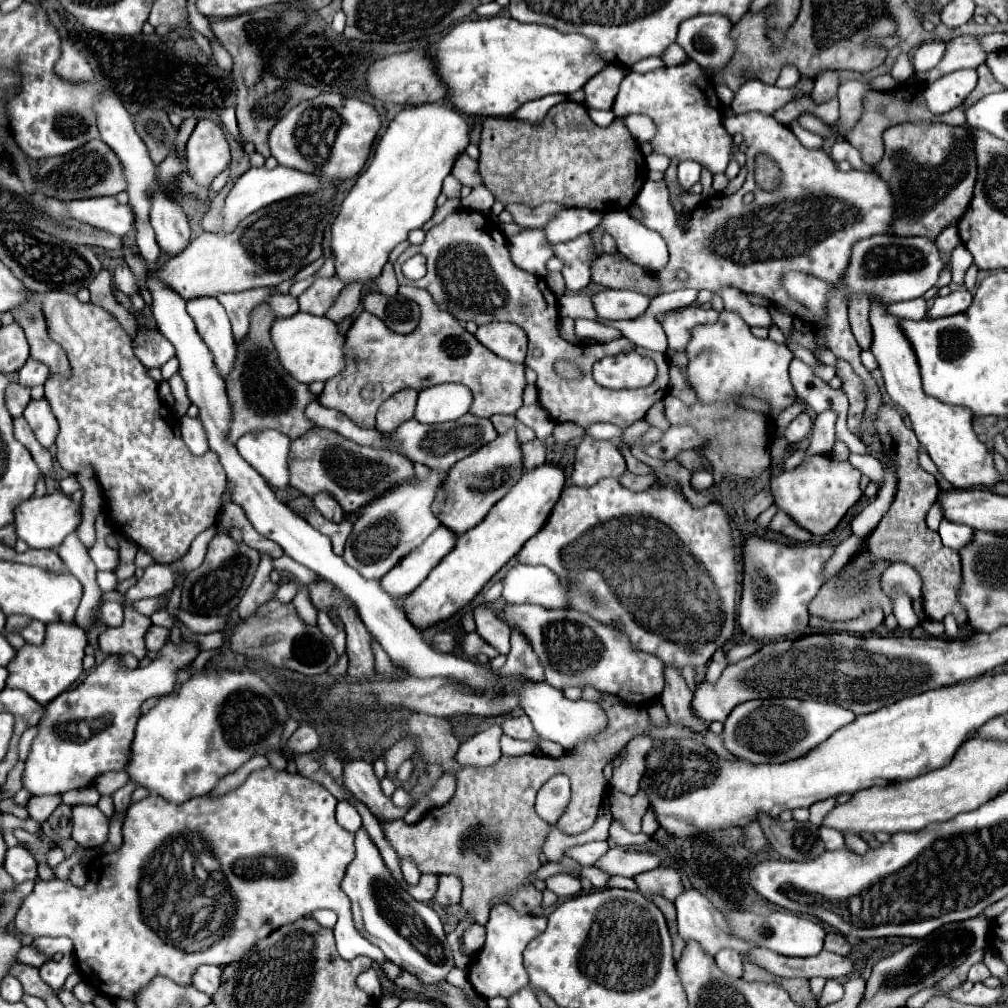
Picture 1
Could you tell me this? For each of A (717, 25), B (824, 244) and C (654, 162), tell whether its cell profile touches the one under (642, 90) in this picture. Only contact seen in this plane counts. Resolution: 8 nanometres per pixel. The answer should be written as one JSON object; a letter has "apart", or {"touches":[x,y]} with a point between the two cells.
{"A":{"touches":[695,62]},"B":{"touches":[724,126]},"C":{"touches":[663,154]}}

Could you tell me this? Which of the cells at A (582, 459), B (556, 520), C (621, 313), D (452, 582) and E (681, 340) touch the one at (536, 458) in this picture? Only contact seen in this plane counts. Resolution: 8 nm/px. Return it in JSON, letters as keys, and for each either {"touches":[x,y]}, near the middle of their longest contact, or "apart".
{"A":"apart","B":"apart","C":"apart","D":{"touches":[536,466]},"E":"apart"}

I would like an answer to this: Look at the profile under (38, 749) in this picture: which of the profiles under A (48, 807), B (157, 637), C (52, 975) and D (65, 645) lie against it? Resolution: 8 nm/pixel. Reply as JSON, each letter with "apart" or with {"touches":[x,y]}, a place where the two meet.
{"A":{"touches":[47,794]},"B":{"touches":[163,645]},"C":"apart","D":{"touches":[58,694]}}

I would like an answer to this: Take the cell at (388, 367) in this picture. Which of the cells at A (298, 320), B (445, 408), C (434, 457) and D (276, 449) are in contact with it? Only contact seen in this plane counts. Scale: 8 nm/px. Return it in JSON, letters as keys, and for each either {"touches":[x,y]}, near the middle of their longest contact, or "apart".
{"A":{"touches":[344,360]},"B":{"touches":[453,382]},"C":{"touches":[477,415]},"D":"apart"}

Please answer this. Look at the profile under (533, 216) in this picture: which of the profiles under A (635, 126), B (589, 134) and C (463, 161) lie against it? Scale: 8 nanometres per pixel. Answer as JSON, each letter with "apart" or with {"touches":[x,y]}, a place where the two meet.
{"A":"apart","B":{"touches":[538,204]},"C":"apart"}

